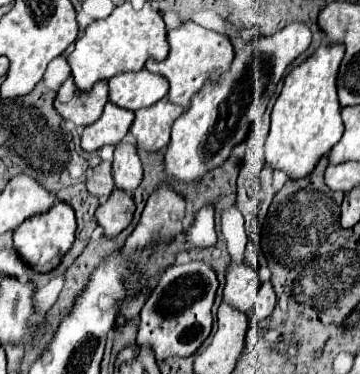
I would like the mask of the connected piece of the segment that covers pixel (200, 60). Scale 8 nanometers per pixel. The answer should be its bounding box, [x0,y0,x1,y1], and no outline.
[145,21,233,107]

